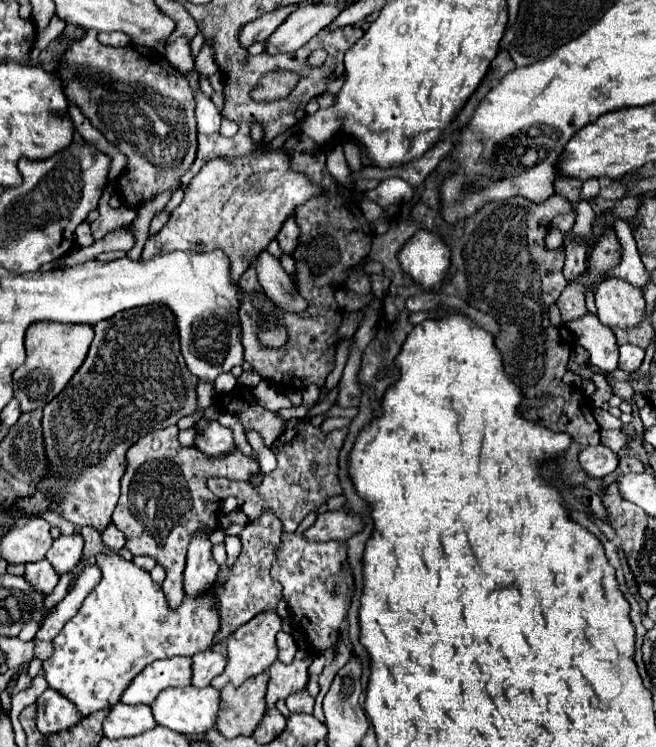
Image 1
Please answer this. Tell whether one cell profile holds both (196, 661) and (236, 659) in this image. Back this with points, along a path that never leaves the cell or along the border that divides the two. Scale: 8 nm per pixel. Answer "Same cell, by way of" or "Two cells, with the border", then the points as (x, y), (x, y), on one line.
Two cells, with the border (211, 685), (211, 682), (216, 677), (219, 677), (221, 675), (221, 672), (223, 672), (224, 667), (227, 666), (226, 656)

